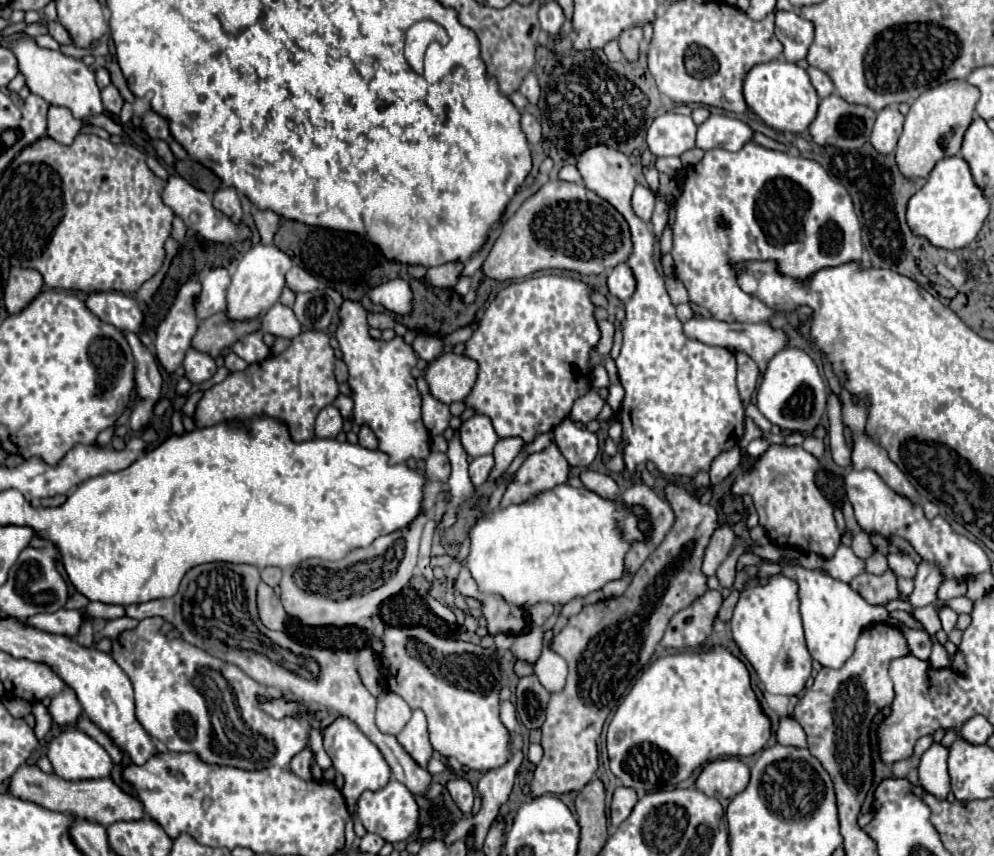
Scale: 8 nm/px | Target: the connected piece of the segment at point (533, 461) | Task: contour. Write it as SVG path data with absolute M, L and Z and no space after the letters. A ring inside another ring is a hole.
M550 444L546 450L528 456L516 474L518 476L514 476L500 502L502 508L508 504L524 502L542 490L564 484L568 478L568 462L560 454L558 446Z

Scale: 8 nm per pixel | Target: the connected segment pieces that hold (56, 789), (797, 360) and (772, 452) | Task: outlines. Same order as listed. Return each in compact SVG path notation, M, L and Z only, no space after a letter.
M24 764L16 770L16 774L10 780L10 794L28 802L34 802L38 806L44 806L52 812L72 814L82 820L94 820L102 826L110 826L114 822L132 822L144 818L144 806L138 798L126 794L120 786L114 784L112 778L102 780L80 780L80 782L68 782L62 780L56 774L44 774L38 766Z
M786 348L770 360L764 380L758 388L756 400L758 400L756 402L758 410L782 430L792 430L792 432L814 430L820 424L822 414L826 412L826 400L828 400L826 382L822 380L818 366L810 354L806 354L800 348Z
M770 444L748 472L736 476L730 492L734 496L752 496L760 524L766 528L772 544L794 546L822 558L832 558L842 534L836 526L832 504L816 488L816 466L818 460L802 446Z

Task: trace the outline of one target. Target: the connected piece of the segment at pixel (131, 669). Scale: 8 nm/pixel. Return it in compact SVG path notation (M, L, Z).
M160 616L144 618L136 628L124 630L116 640L112 640L110 650L110 656L128 674L134 686L136 718L154 740L164 744L164 748L170 752L192 752L202 762L240 770L264 770L270 766L288 768L290 760L300 750L310 748L308 730L300 720L292 716L276 720L260 708L258 698L264 698L264 702L272 700L272 694L266 686L244 674L238 666L210 656L208 652L184 642L182 638L166 638L160 632L162 624L164 620Z

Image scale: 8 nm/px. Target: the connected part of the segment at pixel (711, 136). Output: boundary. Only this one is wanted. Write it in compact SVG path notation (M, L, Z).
M712 114L704 124L698 126L696 146L702 150L710 148L724 148L724 150L740 150L746 142L750 142L754 136L754 130L738 120L724 114Z

